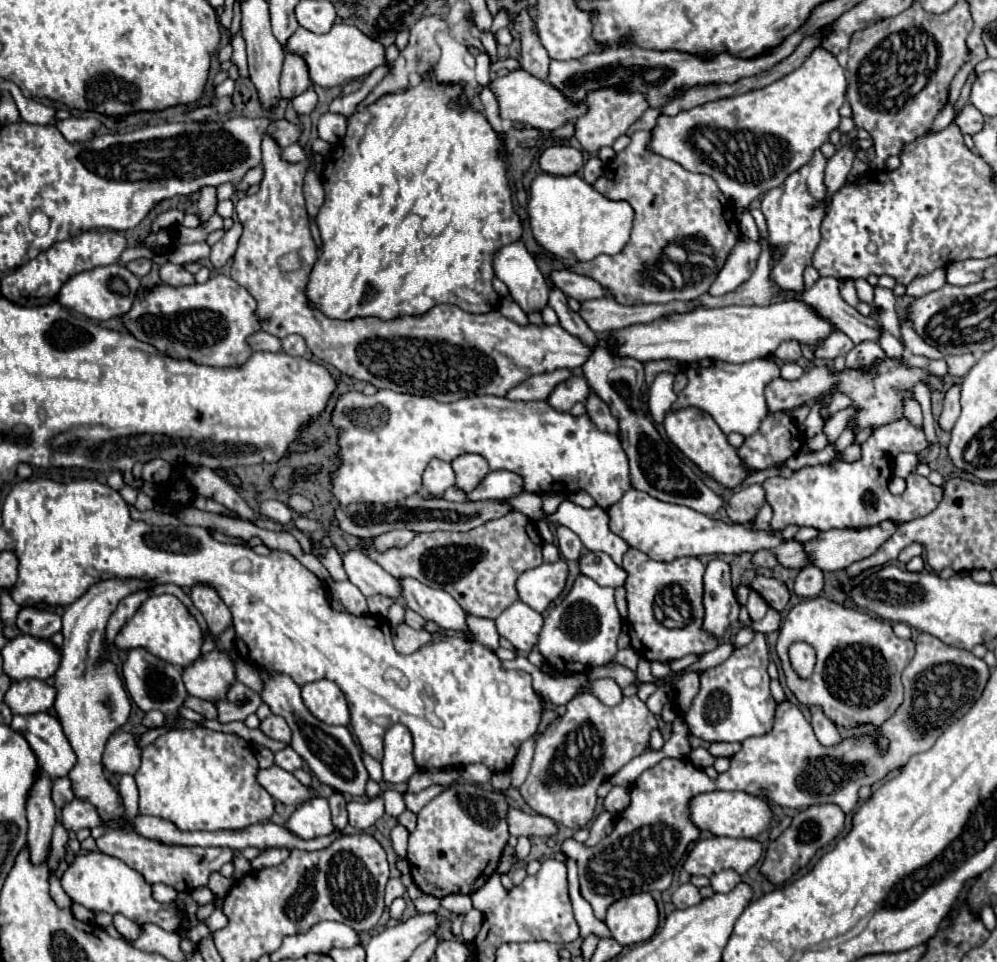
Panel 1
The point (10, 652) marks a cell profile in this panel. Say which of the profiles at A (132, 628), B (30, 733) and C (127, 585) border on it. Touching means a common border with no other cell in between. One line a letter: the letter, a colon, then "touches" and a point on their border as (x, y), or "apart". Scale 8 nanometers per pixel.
A: apart
B: apart
C: touches (59, 661)

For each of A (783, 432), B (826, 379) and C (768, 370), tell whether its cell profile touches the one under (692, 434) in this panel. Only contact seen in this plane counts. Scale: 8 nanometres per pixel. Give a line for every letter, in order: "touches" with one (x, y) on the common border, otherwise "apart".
A: touches (741, 461)
B: apart
C: touches (706, 413)

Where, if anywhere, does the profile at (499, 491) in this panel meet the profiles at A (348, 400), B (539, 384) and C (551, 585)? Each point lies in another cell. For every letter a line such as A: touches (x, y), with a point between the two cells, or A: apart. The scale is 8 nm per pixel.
A: touches (512, 473)
B: apart
C: apart

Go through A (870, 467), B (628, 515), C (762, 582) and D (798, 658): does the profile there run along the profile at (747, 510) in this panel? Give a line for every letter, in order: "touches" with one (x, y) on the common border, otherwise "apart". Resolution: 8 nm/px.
A: touches (764, 493)
B: touches (740, 523)
C: apart
D: apart

